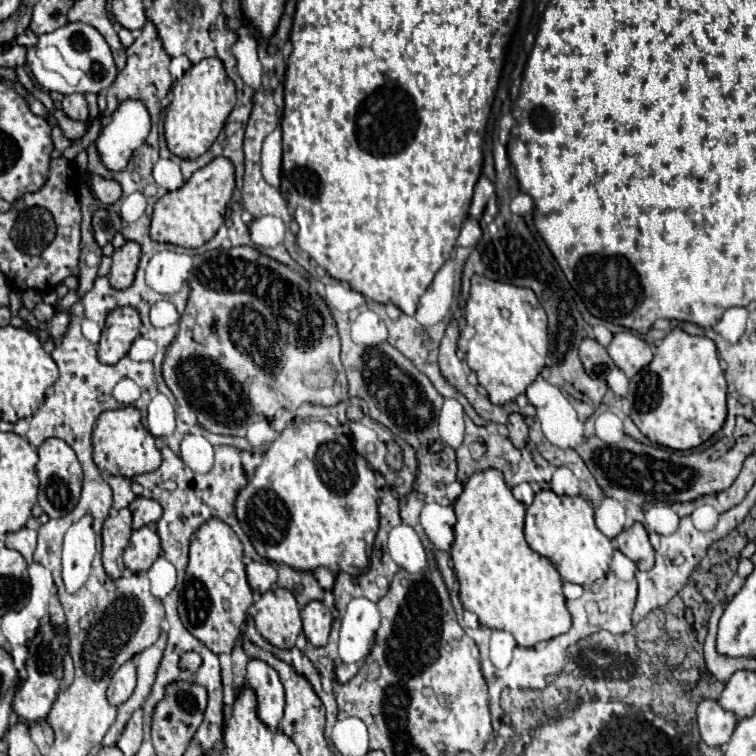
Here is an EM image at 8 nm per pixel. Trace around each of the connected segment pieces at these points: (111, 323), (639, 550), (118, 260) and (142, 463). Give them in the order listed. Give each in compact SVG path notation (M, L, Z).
M123 306L115 308L115 312L109 312L99 340L99 362L117 364L139 336L139 328L141 318L135 308Z
M633 524L631 528L625 528L619 536L617 536L617 548L631 560L635 560L639 570L647 570L651 568L653 560L655 560L655 552L653 546L649 542L647 530L643 528L643 524Z
M125 242L121 248L117 248L111 256L111 272L109 272L109 282L113 288L129 288L133 284L137 266L141 258L141 246L137 242Z
M135 406L107 410L97 418L93 430L93 460L99 470L109 470L113 476L137 476L153 472L161 464L161 452L155 446L155 438L141 424L141 414Z

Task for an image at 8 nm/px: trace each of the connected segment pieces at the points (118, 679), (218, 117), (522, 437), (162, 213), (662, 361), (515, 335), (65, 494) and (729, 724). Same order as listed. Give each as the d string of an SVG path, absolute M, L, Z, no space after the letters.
M129 660L113 674L109 690L107 690L107 700L109 704L119 706L131 696L133 690L135 690L135 664L133 660Z
M203 58L199 64L193 64L173 84L171 92L173 92L173 100L171 100L171 104L167 108L167 114L165 114L165 140L167 140L167 146L179 158L199 158L215 142L215 138L219 136L219 132L221 132L221 128L223 128L223 124L229 116L229 112L235 106L235 84L225 74L223 62L219 58Z
M511 414L509 422L507 422L507 428L509 428L509 440L515 444L515 448L525 448L527 440L529 440L529 434L527 434L527 424L525 424L523 416L521 414Z
M219 156L211 164L199 168L181 188L167 192L157 200L151 218L151 238L157 242L169 242L183 248L199 248L211 240L225 220L227 204L235 190L235 166Z
M673 328L657 342L649 366L631 378L627 398L633 402L631 418L637 428L651 440L673 450L689 450L703 444L715 434L725 416L727 380L719 366L715 342L707 336L691 336Z
M479 274L471 278L471 296L465 306L465 328L459 336L459 350L465 354L465 362L477 374L479 384L487 390L493 404L503 406L525 394L527 384L535 382L545 368L547 340L547 314L531 288L495 282Z
M47 438L39 446L39 462L35 466L37 476L39 476L39 506L49 518L61 518L69 514L81 494L81 482L83 482L83 472L79 468L79 460L71 446L67 446L59 438Z
M701 700L697 706L697 724L707 746L723 746L737 726L737 716L727 712L717 700Z

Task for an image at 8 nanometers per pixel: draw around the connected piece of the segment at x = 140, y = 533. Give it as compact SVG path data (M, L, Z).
M145 526L133 532L131 542L125 548L125 566L131 572L147 572L147 568L151 568L159 554L161 554L159 536L153 528Z

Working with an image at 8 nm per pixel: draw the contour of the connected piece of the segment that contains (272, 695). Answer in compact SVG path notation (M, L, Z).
M249 660L247 666L247 680L245 680L257 694L257 712L259 718L271 726L277 728L279 720L283 718L285 708L285 692L283 684L279 680L279 674L263 660Z

